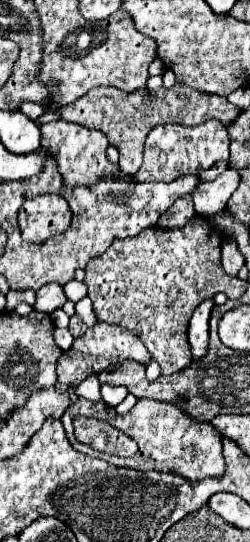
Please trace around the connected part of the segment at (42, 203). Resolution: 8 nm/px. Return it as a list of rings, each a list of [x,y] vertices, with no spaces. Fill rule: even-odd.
[[[39,195],[21,205],[19,227],[25,239],[45,241],[49,235],[63,233],[71,225],[71,213],[63,197]]]

